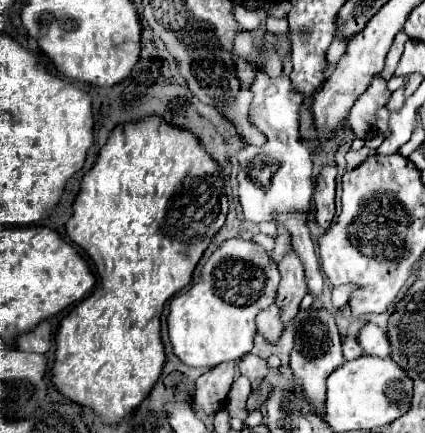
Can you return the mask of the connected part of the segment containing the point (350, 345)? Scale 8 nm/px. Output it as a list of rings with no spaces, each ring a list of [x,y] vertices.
[[[357,336],[345,338],[345,342],[343,342],[343,352],[345,352],[345,360],[353,360],[353,358],[363,356],[363,348],[359,348]]]

